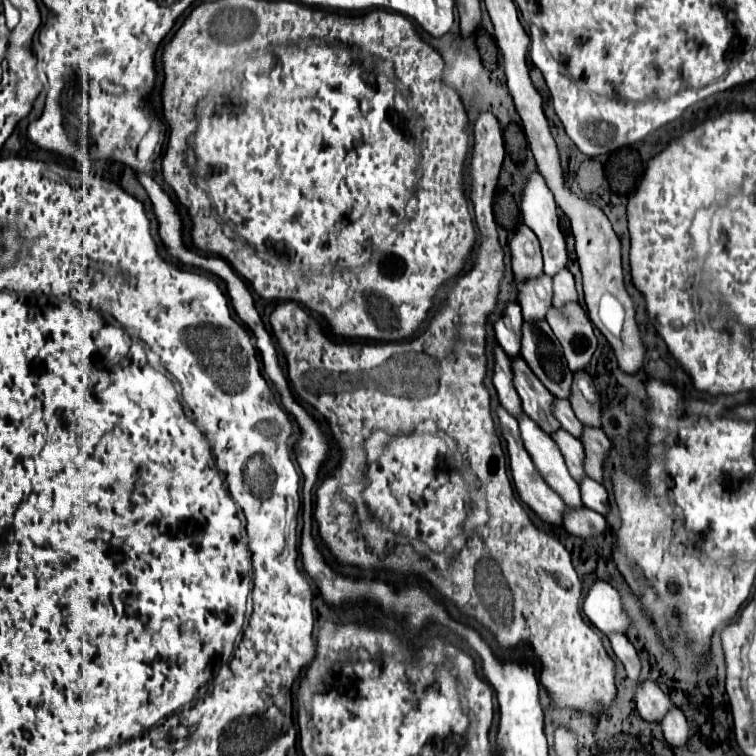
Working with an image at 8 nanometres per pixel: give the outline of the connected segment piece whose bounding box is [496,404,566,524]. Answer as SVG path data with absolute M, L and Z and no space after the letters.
M500 404L496 406L496 414L498 414L498 420L500 420L500 430L502 430L502 436L508 444L508 454L510 454L510 470L512 470L512 478L514 478L514 486L516 486L516 492L518 496L522 498L524 504L528 504L542 520L550 522L550 524L562 524L562 506L564 500L544 482L544 478L538 474L534 462L530 460L530 454L526 452L526 448L522 446L522 438L518 434L518 422L514 420L512 414L508 414Z

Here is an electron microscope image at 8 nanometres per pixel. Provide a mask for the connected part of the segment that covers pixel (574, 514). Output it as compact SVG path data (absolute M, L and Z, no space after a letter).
M582 506L582 508L568 508L564 514L564 528L580 538L594 538L606 530L606 520L602 514Z

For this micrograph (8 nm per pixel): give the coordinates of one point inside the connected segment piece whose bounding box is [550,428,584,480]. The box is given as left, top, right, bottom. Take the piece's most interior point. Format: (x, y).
(571, 449)

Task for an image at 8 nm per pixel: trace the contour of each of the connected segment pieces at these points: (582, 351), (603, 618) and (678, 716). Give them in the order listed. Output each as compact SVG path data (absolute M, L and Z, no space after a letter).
M568 302L562 308L550 306L546 320L564 348L570 370L582 370L596 350L596 336L586 310L578 302Z
M596 580L588 588L582 610L590 618L590 622L604 634L610 632L626 634L630 626L630 618L622 608L620 594L604 580Z
M678 706L670 708L668 714L662 718L662 732L668 744L672 746L684 746L688 740L688 722Z

